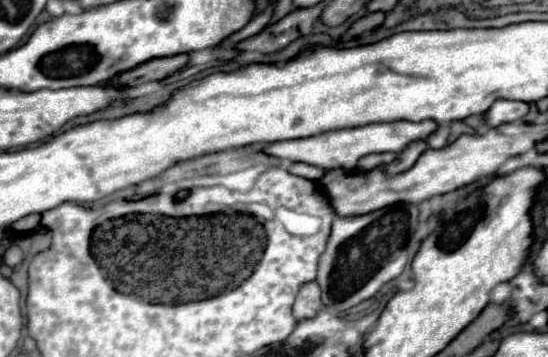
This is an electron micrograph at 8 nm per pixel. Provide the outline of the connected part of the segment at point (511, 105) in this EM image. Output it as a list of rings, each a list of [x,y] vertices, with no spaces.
[[[496,100],[492,108],[484,114],[488,126],[500,126],[504,122],[518,122],[528,114],[530,106],[516,100]]]

